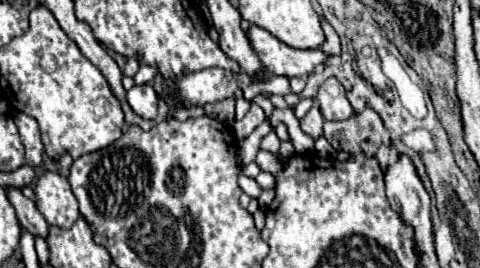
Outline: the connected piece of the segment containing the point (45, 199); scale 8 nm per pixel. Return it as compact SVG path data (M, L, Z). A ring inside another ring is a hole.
M45 172L37 178L35 204L45 220L53 226L71 228L79 218L77 200L71 186L59 172Z

